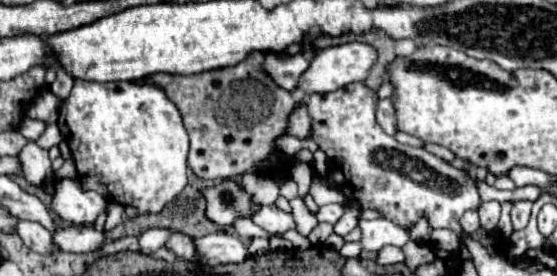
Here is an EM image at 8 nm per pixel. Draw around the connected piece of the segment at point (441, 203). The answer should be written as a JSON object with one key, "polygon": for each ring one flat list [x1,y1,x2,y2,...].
{"polygon":[[353,82,349,86,339,88,331,94,313,94,307,102,309,114,313,118,313,140,319,148,329,156,331,176,335,180,335,188,347,196,347,200,357,200,363,208,371,208,381,212,385,218,393,220,399,226,415,224,421,216,429,218,431,228,449,228,461,234,459,218,469,208,479,208,481,198,473,186,473,180,445,160,433,156,425,148,413,148,399,144,393,136,387,136,373,118,373,102,377,102,375,90,367,88,363,82]]}

